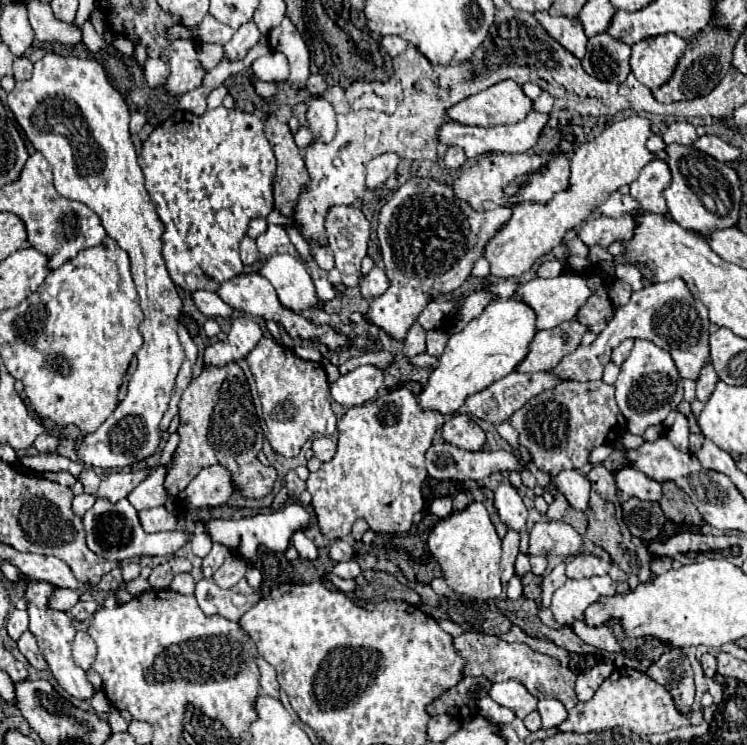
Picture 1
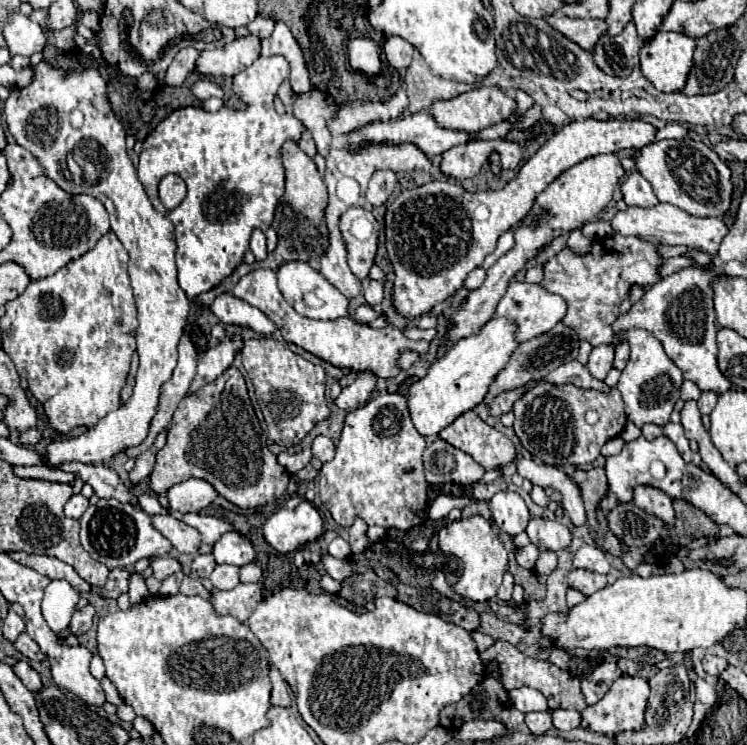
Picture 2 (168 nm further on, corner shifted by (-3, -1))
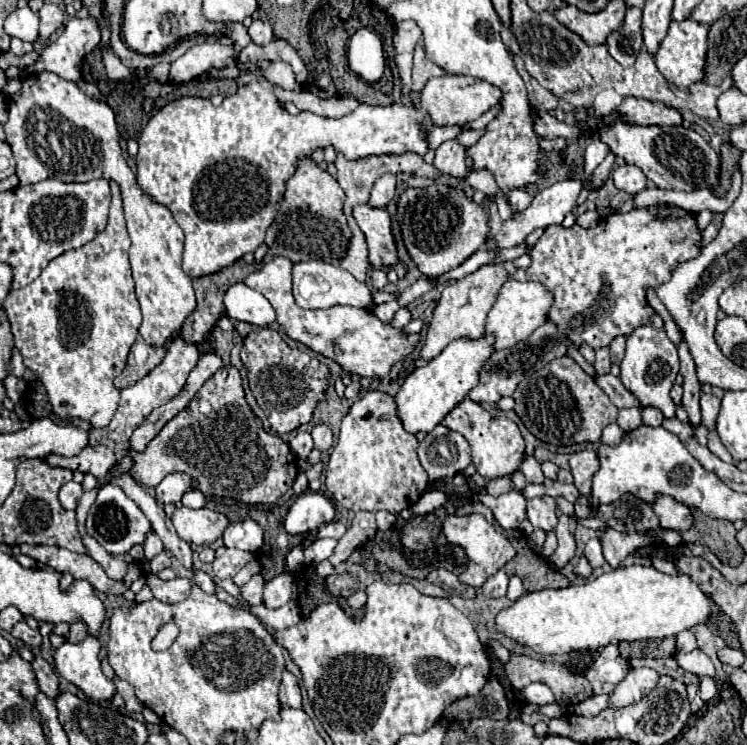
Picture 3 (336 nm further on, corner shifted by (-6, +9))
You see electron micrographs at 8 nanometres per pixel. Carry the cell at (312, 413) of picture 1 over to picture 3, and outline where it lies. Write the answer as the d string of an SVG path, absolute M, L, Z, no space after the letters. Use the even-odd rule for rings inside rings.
M259 328L259 330L249 332L247 338L243 340L241 360L249 372L249 388L253 390L259 406L267 414L273 432L277 432L277 434L293 432L295 428L299 428L301 424L307 424L311 420L313 410L315 410L317 402L325 398L325 390L329 384L329 370L325 364L321 364L315 356L309 356L297 348L287 346L283 342L283 338L279 336L279 332L275 332L273 328Z

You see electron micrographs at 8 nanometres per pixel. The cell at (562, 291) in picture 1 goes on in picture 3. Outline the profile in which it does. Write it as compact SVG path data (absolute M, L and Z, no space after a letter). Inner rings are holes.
M509 278L497 294L497 300L487 316L487 334L495 336L495 348L511 348L517 342L525 340L531 332L535 332L541 324L547 322L549 308L553 306L553 294L537 282L519 282L515 278Z

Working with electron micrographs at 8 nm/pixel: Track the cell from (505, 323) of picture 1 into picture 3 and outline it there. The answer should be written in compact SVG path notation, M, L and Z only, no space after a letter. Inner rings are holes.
M485 334L477 340L457 338L437 358L421 368L415 368L397 392L397 414L407 432L431 432L467 394L477 386L485 360L495 352L493 336Z

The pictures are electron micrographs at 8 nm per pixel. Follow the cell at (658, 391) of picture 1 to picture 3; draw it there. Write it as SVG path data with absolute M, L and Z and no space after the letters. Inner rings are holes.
M639 326L627 336L627 352L621 362L621 382L623 386L637 396L641 408L653 406L663 412L665 418L675 418L675 404L669 396L669 390L675 384L675 378L679 374L679 356L677 346L669 340L667 332L655 326Z

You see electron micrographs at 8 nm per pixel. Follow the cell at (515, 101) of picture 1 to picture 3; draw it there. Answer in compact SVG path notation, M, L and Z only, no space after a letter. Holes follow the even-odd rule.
M447 74L447 76L431 78L421 90L421 108L427 110L435 126L455 126L455 124L473 122L499 102L501 102L501 90L497 86L485 80L479 80L479 78L471 78L471 76L449 76Z

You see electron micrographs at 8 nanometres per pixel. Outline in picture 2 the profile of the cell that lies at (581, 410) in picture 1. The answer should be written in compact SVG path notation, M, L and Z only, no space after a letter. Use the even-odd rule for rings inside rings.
M538 382L530 390L526 390L514 402L514 432L520 438L522 446L544 464L550 466L582 466L592 464L600 456L600 448L614 436L618 436L626 424L624 402L616 388L608 394L598 390L584 390L574 384L548 384ZM592 408L600 414L600 420L590 426L584 420L584 412Z

